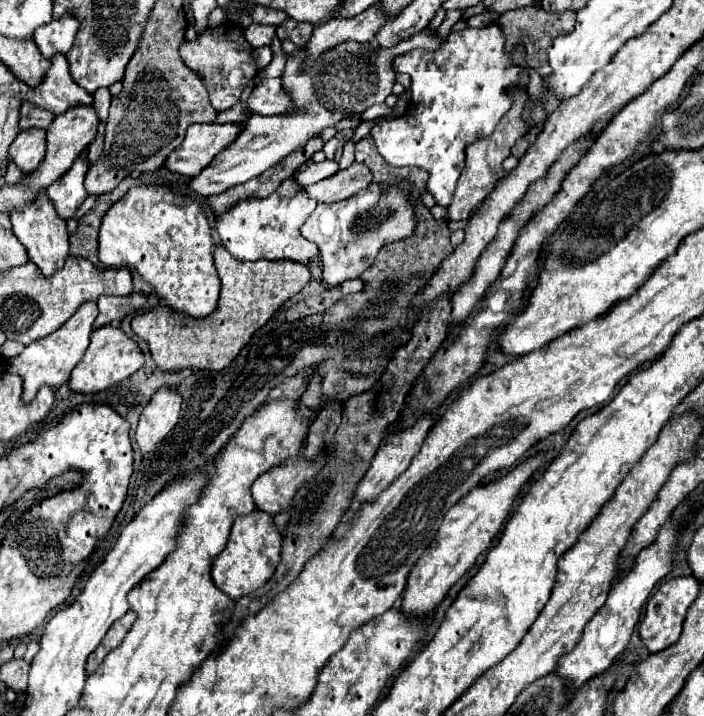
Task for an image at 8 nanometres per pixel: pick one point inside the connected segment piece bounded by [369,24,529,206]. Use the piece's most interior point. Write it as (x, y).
(460, 92)

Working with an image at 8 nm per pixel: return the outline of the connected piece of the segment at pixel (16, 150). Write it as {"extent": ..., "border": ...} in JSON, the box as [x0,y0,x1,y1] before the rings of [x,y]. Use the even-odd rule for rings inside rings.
{"extent":[9,128,45,172],"border":[[[31,128],[19,132],[19,136],[9,146],[9,156],[21,172],[35,170],[45,156],[45,130]]]}

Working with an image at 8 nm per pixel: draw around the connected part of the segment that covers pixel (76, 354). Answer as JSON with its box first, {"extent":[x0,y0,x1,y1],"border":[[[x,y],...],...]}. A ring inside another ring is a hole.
{"extent":[7,302,99,404],"border":[[[95,302],[81,304],[79,310],[73,314],[73,318],[69,318],[69,322],[65,322],[65,326],[61,326],[59,330],[55,330],[53,334],[49,334],[49,336],[45,336],[37,342],[31,342],[29,346],[25,346],[25,350],[19,356],[7,360],[9,372],[19,374],[23,378],[23,396],[21,396],[21,400],[25,404],[35,398],[35,394],[41,386],[59,388],[69,380],[71,370],[79,364],[79,360],[83,358],[83,354],[89,346],[89,336],[93,332],[93,322],[95,322],[97,314],[99,314],[99,310],[97,310]]]}

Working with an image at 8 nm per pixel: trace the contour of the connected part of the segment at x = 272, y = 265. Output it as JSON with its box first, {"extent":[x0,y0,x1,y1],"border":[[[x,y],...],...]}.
{"extent":[131,246,311,372],"border":[[[223,246],[215,248],[213,258],[221,278],[221,298],[213,314],[197,320],[177,314],[167,306],[157,306],[151,312],[139,314],[131,320],[133,334],[149,344],[155,364],[165,372],[177,372],[185,368],[219,372],[227,368],[249,342],[249,338],[281,308],[281,304],[301,292],[311,280],[309,268],[293,260],[239,262]]]}

